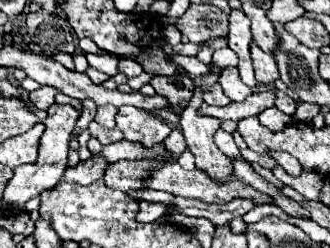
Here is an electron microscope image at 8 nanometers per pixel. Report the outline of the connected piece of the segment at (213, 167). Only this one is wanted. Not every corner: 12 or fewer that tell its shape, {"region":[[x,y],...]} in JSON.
{"region":[[195,88],[179,116],[199,170],[229,180],[233,162],[215,146],[221,120],[201,116],[203,90]]}

